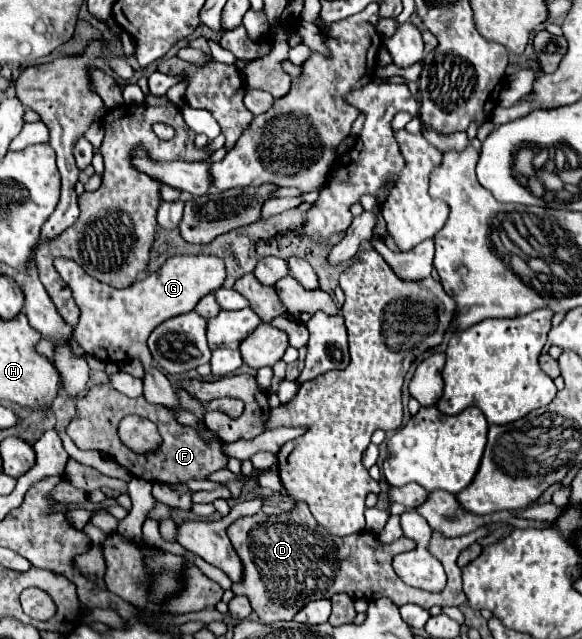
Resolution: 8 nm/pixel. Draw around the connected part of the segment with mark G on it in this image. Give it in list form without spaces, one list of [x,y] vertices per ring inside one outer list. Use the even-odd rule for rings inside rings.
[[[199,254],[199,256],[171,256],[171,258],[165,260],[165,264],[157,272],[149,274],[143,280],[137,280],[133,286],[123,288],[123,290],[111,288],[109,284],[103,284],[95,278],[89,278],[83,272],[83,268],[79,264],[75,264],[73,260],[57,258],[57,260],[53,260],[53,266],[55,266],[57,274],[61,276],[61,280],[71,288],[73,300],[77,302],[77,306],[81,310],[79,324],[73,332],[79,346],[87,354],[91,354],[91,356],[95,356],[103,362],[123,364],[123,362],[129,362],[129,360],[141,360],[143,366],[145,366],[145,372],[147,372],[145,378],[143,378],[145,398],[151,404],[159,404],[159,406],[169,408],[173,412],[173,418],[179,424],[195,428],[205,442],[219,440],[217,434],[205,426],[203,418],[199,418],[193,412],[181,408],[177,390],[171,386],[171,382],[159,370],[155,370],[151,366],[151,354],[149,354],[149,348],[147,348],[147,338],[149,338],[151,330],[157,328],[161,322],[165,322],[173,316],[191,312],[205,294],[215,292],[217,288],[223,286],[223,282],[225,282],[225,264],[223,264],[223,260],[217,258],[217,256],[205,256],[205,254]]]

